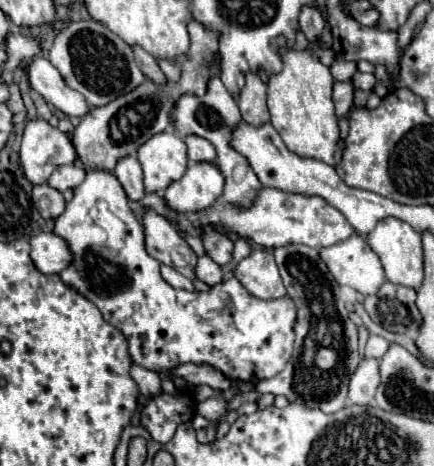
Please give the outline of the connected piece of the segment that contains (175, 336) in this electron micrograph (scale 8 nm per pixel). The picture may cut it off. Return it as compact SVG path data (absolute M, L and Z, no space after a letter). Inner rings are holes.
M89 171L85 181L75 189L75 197L67 203L65 211L55 219L55 235L65 239L69 251L73 253L73 261L69 267L61 271L61 281L89 299L103 315L103 319L119 329L127 339L131 359L151 371L169 371L181 363L209 363L221 373L225 373L231 381L261 381L275 377L289 361L293 353L293 323L295 323L295 305L289 297L277 301L261 301L245 291L245 287L235 279L227 279L209 293L189 293L185 289L173 289L169 283L163 281L159 275L159 261L153 259L145 251L143 227L135 219L133 211L129 209L129 199L117 181L117 177L109 171ZM105 199L109 211L115 213L125 223L125 237L123 247L113 249L107 245L107 231L99 227L89 211L91 205Z

